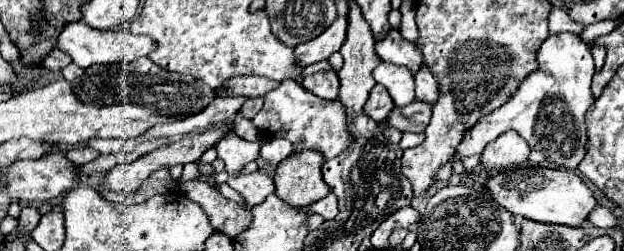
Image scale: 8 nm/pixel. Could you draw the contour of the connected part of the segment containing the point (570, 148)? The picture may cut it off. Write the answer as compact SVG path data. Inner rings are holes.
M570 33L550 35L540 45L540 49L536 53L536 61L538 61L538 71L530 73L528 79L522 81L516 95L512 95L512 99L508 103L504 103L494 113L482 117L474 127L468 129L466 139L458 145L458 149L456 149L454 157L450 159L450 163L464 157L464 155L480 155L484 151L484 147L490 141L494 141L500 133L504 133L508 129L514 129L516 133L520 133L526 139L530 149L542 151L548 161L552 161L552 163L556 163L556 165L560 165L564 169L576 169L578 167L578 163L582 161L582 155L586 153L584 113L594 103L592 91L590 91L590 83L592 83L592 75L594 75L594 59L592 59L592 53L590 53L590 45L584 43L584 39L580 35L570 35Z

